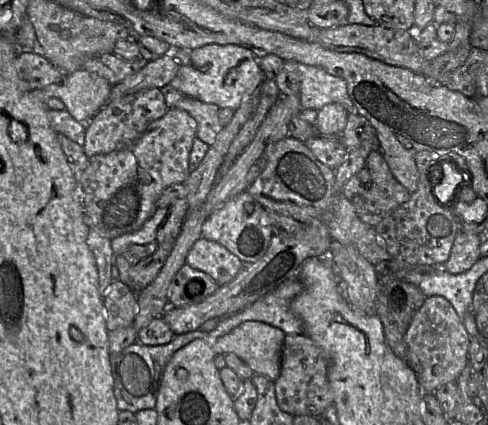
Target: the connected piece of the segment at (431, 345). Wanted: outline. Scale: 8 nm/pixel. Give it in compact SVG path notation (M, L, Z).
M444 297L426 298L405 333L405 342L407 363L415 371L424 393L434 393L440 386L456 382L462 371L469 367L469 334L452 304Z

